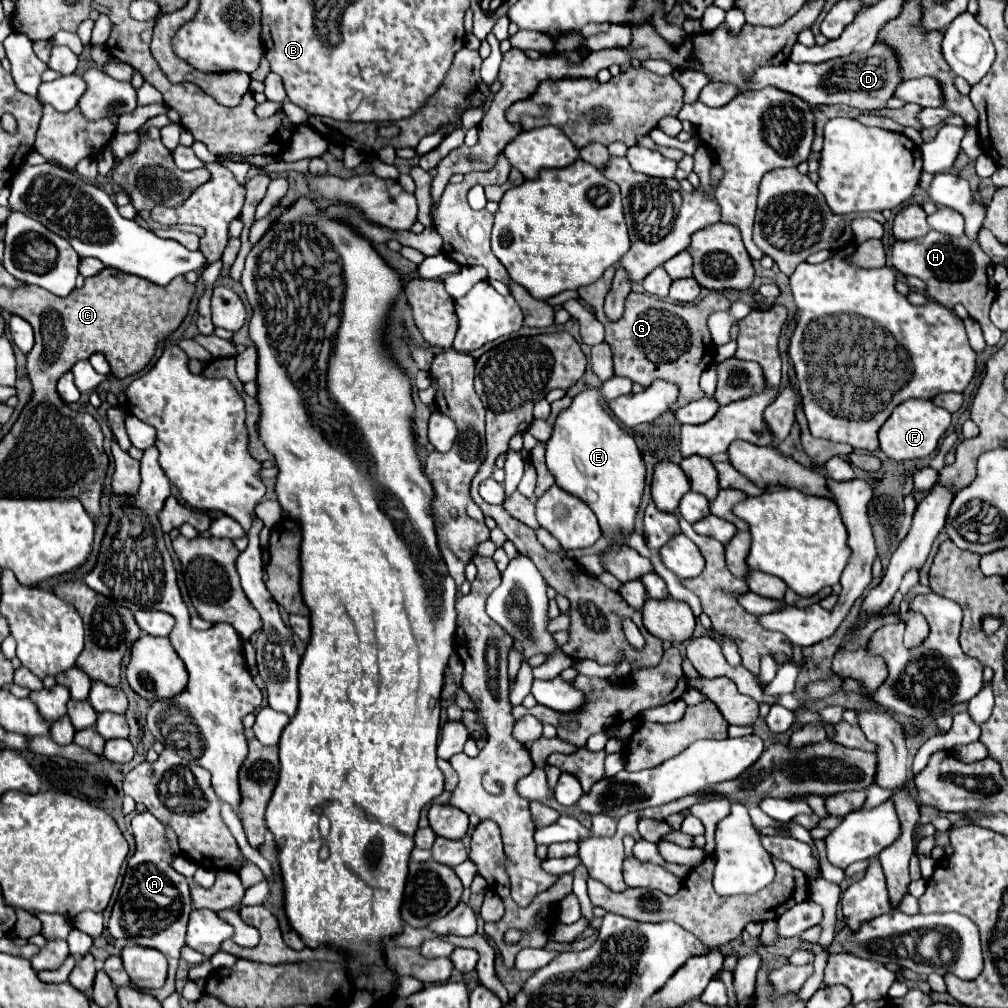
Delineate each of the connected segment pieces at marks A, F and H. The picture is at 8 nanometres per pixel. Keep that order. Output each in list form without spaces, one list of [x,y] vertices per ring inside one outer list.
[[[150,812],[136,814],[132,818],[132,834],[136,840],[136,852],[128,860],[128,870],[124,876],[122,896],[112,908],[108,930],[114,938],[132,940],[138,946],[148,946],[160,950],[166,958],[180,958],[180,948],[184,946],[188,916],[192,912],[192,896],[188,880],[170,868],[174,852],[166,840],[166,828]]]
[[[906,400],[894,408],[890,418],[882,424],[880,448],[892,460],[916,460],[926,458],[938,448],[938,440],[950,426],[950,412],[938,408],[932,400]]]
[[[928,232],[922,240],[910,242],[894,242],[892,246],[892,264],[904,276],[918,276],[926,282],[926,294],[940,304],[952,308],[954,304],[962,304],[968,314],[982,326],[984,338],[988,346],[996,346],[1002,332],[990,322],[990,304],[996,298],[996,282],[994,282],[994,264],[982,252],[978,242],[970,242],[964,238],[946,238],[940,232]]]

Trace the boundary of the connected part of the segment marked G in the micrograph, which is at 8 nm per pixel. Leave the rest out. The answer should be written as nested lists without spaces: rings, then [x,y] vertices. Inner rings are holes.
[[[610,267],[596,282],[588,284],[588,288],[578,288],[580,298],[584,298],[584,301],[594,308],[596,318],[606,328],[606,342],[612,346],[614,352],[614,374],[626,376],[632,382],[642,384],[644,388],[650,386],[654,378],[676,382],[680,386],[678,406],[686,406],[692,400],[702,398],[704,394],[698,386],[700,374],[716,358],[716,348],[708,330],[708,316],[720,310],[728,310],[732,302],[720,292],[704,296],[698,304],[674,304],[648,294],[630,292],[626,298],[624,316],[618,322],[608,322],[603,307],[615,272],[616,269]]]

